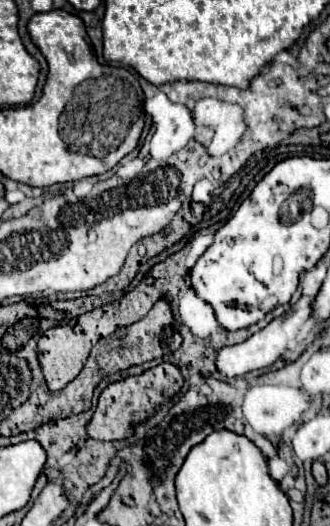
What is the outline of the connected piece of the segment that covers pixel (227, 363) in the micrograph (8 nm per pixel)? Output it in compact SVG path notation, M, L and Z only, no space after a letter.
M302 297L298 299L292 309L274 319L272 323L268 323L262 331L254 333L248 341L240 343L240 345L232 345L232 347L224 347L218 357L216 357L216 369L226 375L226 377L238 377L238 375L244 375L248 371L254 371L254 369L264 369L268 365L272 365L288 347L288 343L298 335L300 327L306 323L306 319L312 315L312 297Z

